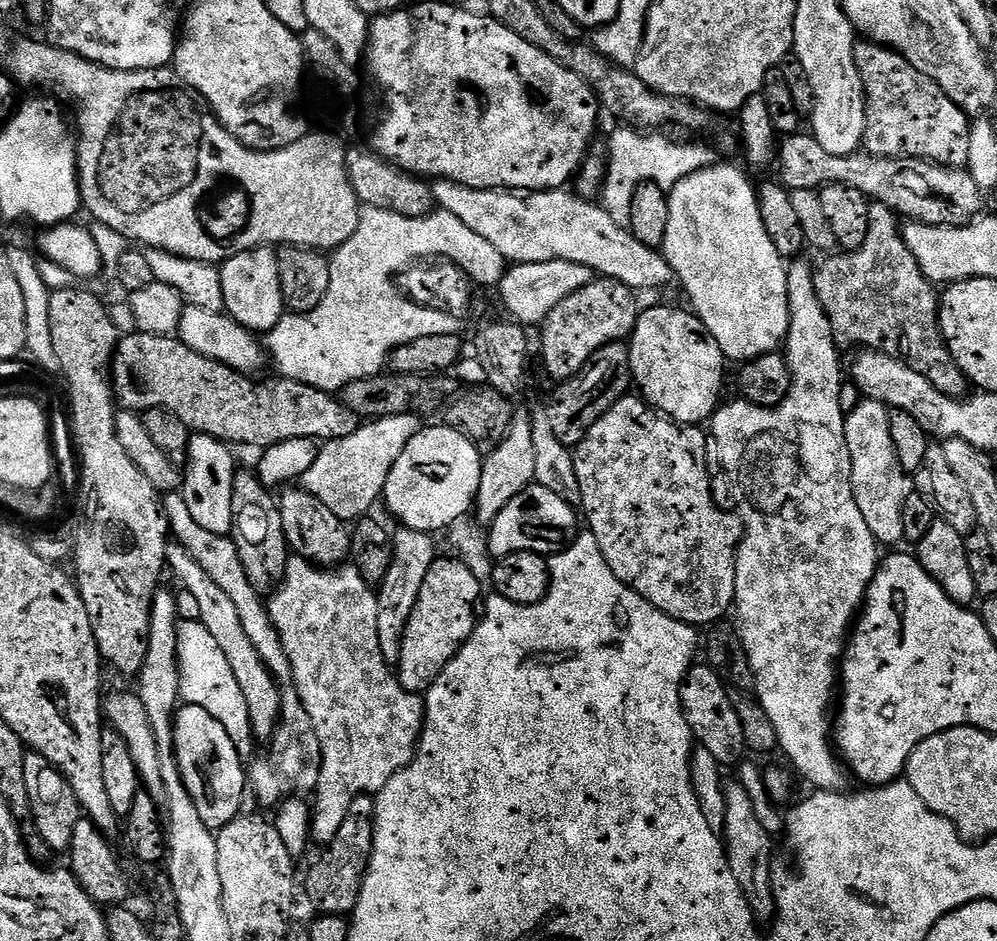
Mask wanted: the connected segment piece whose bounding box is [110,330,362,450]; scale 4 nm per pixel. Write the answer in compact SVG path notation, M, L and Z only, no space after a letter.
M139 330L121 335L112 354L110 379L121 409L143 414L151 408L165 408L178 414L178 418L182 418L182 422L186 422L193 433L213 436L229 446L249 444L257 450L265 450L286 439L327 442L350 438L350 434L354 434L354 430L358 430L362 423L361 416L350 410L350 406L346 406L335 395L287 378L256 380L260 378L253 378L246 372L235 372L214 358L198 354L198 350L190 350L190 346L186 346L175 335L159 336Z

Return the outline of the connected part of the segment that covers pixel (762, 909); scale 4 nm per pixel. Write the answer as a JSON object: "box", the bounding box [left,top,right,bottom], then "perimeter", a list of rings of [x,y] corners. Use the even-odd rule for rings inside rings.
{"box":[722,782,777,921],"perimeter":[[[728,782],[723,787],[726,816],[722,839],[724,841],[724,852],[730,862],[730,870],[734,870],[734,879],[738,881],[738,886],[742,890],[742,894],[746,898],[746,902],[750,906],[750,910],[757,921],[775,921],[777,889],[775,887],[772,888],[772,842],[774,842],[774,836],[766,831],[761,822],[758,822],[758,814],[754,814],[754,802],[750,802],[750,794],[746,794],[746,790],[740,783],[732,782],[730,784]]]}

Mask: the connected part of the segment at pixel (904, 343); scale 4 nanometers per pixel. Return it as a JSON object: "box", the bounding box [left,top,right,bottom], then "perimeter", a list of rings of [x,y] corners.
{"box":[814,202,970,397],"perimeter":[[[873,202],[870,206],[870,234],[866,234],[866,242],[862,242],[858,250],[841,251],[839,255],[828,258],[833,260],[826,261],[814,272],[818,302],[822,302],[830,318],[836,347],[841,350],[871,350],[892,356],[918,370],[918,374],[922,374],[922,378],[929,380],[939,392],[945,392],[947,396],[963,397],[970,385],[958,362],[954,362],[944,336],[940,333],[940,296],[937,285],[928,280],[926,274],[922,274],[914,254],[910,252],[910,246],[906,246],[902,224],[896,213],[890,211],[885,204]]]}

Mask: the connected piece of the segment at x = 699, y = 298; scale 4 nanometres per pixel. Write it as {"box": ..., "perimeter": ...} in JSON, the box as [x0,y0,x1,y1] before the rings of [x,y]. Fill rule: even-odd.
{"box":[662,162,788,362],"perimeter":[[[717,162],[710,168],[703,168],[694,174],[690,174],[682,182],[678,182],[670,190],[668,198],[670,206],[670,223],[666,225],[666,238],[662,249],[664,257],[668,259],[668,264],[672,267],[673,277],[684,287],[684,292],[688,295],[691,311],[706,326],[706,330],[718,342],[722,350],[725,361],[743,362],[753,360],[767,352],[777,351],[787,341],[788,338],[788,270],[786,262],[774,250],[774,242],[770,242],[770,234],[766,234],[766,226],[762,226],[762,214],[756,201],[756,188],[742,173],[736,168],[731,168],[728,164]]]}

